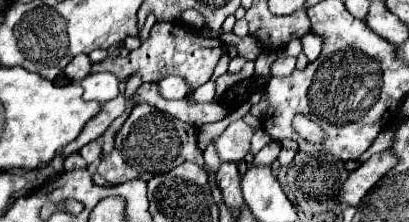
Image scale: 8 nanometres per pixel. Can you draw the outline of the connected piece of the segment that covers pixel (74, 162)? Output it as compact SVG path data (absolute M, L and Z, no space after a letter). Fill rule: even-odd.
M79 152L73 153L72 155L68 156L64 162L65 171L72 171L74 169L83 169L86 167L87 163L79 154Z

